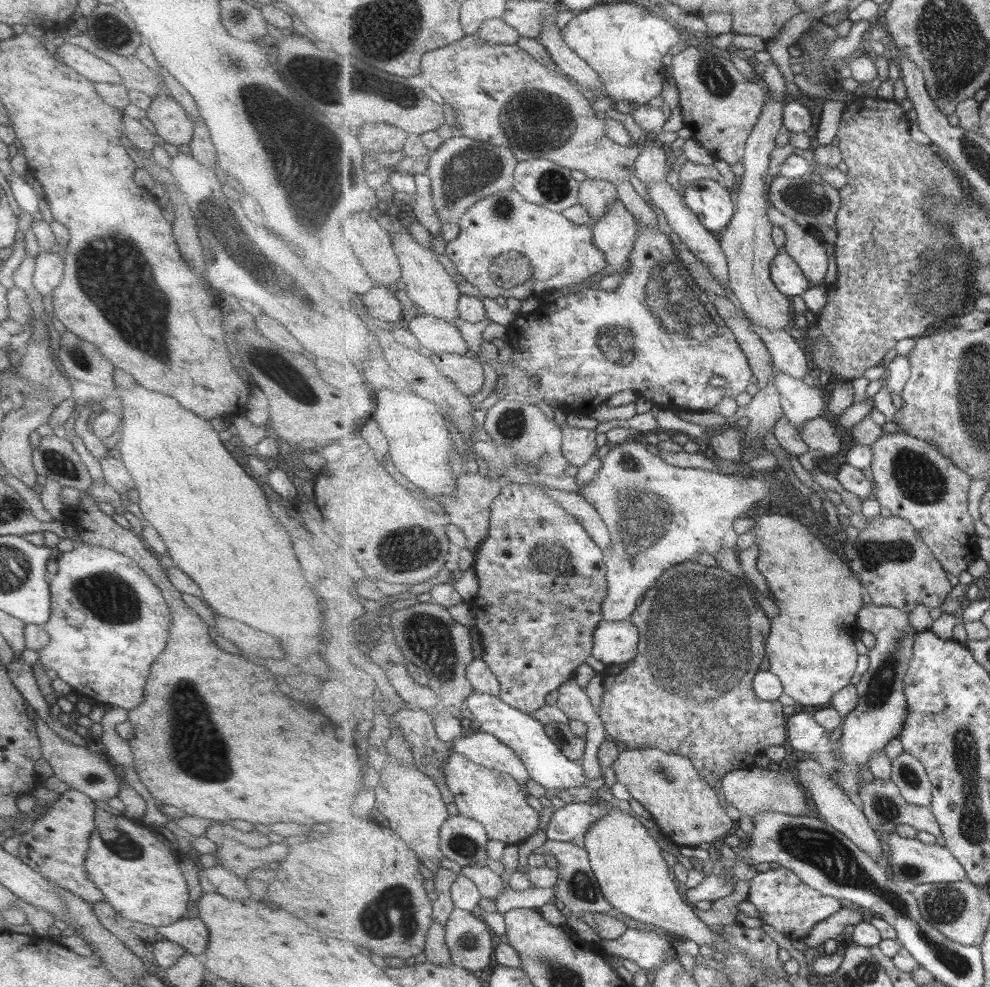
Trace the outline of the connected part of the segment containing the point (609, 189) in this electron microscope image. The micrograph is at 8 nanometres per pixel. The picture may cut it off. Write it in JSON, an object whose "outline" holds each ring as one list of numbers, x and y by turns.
{"outline":[[586,178,583,182,580,182,580,194,578,205,583,206,592,215,594,222,591,223,591,225,599,223,601,221,601,218,605,216,606,212,608,212,608,208,610,208,610,206,612,206,615,201,619,201,619,186,615,186,614,183,603,179,592,178]]}

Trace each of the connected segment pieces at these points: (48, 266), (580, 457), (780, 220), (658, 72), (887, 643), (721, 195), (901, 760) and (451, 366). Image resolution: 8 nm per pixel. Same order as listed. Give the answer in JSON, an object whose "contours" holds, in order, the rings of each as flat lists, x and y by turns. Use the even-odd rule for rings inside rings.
{"contours":[[[40,250,34,259,33,287,41,296,47,296,61,282,63,276,61,253,46,253]],[[571,427,565,430,564,450,565,458,568,458,575,466,585,466,591,457,595,456,597,447,597,432,595,429,583,429]],[[772,205,770,210,767,210,767,214,773,226,779,226,786,232,787,242,784,249,799,263,805,276,813,284,823,285,829,268,829,254,825,244,795,220,776,211]],[[623,2,623,4,597,4,590,8,589,10,578,12,575,17,573,17,563,28,563,38,565,38,565,42,567,42,569,48,573,48,583,61,586,61,598,74,601,78,601,81,604,85,604,94,606,97,609,97,611,101,615,101,617,104,621,104,625,109,632,109,634,107,644,107,647,105,649,100,653,100,653,98,657,98,661,94,661,90,663,90,663,84,665,84,665,78,667,78,667,67,663,65,663,56,665,54,669,54,669,50,678,44,682,45,681,39,679,39,680,30,673,26,672,23,668,21,668,19,661,18,660,15,656,15,647,7,643,7,641,5,637,5,633,2]],[[873,602,865,604,864,608,860,611,858,628,873,632,876,636,877,644,875,648,867,652,871,659,871,666,862,675,862,680,858,682,858,686,856,687,860,697,858,707,844,718,842,734,839,738,841,740,841,751,839,751,839,754,843,758,843,765,833,771,832,777,860,806,859,790,861,790,861,781,859,772,869,769,871,758,877,752,885,750,887,744,893,738,900,736,904,729,904,724,908,720,908,696,905,695,904,679,905,675,909,672,909,665,911,665,911,661,913,660,915,639,917,639,917,633,919,632,916,632,909,626,909,614,907,612,898,610,893,606,876,606]],[[699,179,684,190,685,203,711,232,723,232,736,214,730,189,713,179]],[[907,751,899,754,899,758,892,761,891,778,911,804,931,808,933,784,919,758]],[[461,354,432,355,434,362,465,396,475,396,485,386,485,370,477,360]]]}

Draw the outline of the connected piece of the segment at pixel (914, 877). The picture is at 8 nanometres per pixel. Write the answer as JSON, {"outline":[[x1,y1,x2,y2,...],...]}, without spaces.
{"outline":[[897,832,879,838,882,838,889,847,889,867,897,882,909,880,915,885,920,885,961,882,968,878,965,867,953,856,947,846,940,846,937,843,926,844,916,838,905,838]]}

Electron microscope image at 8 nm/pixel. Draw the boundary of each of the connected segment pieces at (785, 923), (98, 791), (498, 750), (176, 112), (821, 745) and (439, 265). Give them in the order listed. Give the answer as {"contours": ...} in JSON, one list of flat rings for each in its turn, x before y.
{"contours":[[[783,866,778,869,758,872,751,883,748,900,758,909,763,923,795,940,804,939,816,924,827,920,842,909,838,898,824,895,796,875,793,870]],[[35,716,33,721,38,741,40,742,41,754,44,760,50,765,53,776,61,782,65,782,70,789,78,790,86,794,91,800,107,801,119,792,120,775,118,769,108,760,106,756,89,751,87,747,75,746,61,736,57,736,51,728]],[[477,729,455,738,453,750,477,764,510,774,520,784,526,784,530,778,525,763,517,753,489,732]],[[153,97,145,116,153,124,155,135,165,143,177,147,191,141,194,122,173,98]],[[795,713,788,720,788,741,793,749,806,753,829,752,835,746,825,726,817,722,815,715]],[[408,228,391,234,393,249,401,263,401,278,405,282,405,290,416,307,423,313,442,318,454,324,460,318,459,300,463,294,454,276,449,273,445,265,438,259,438,255,431,249,426,249,415,242]]]}

